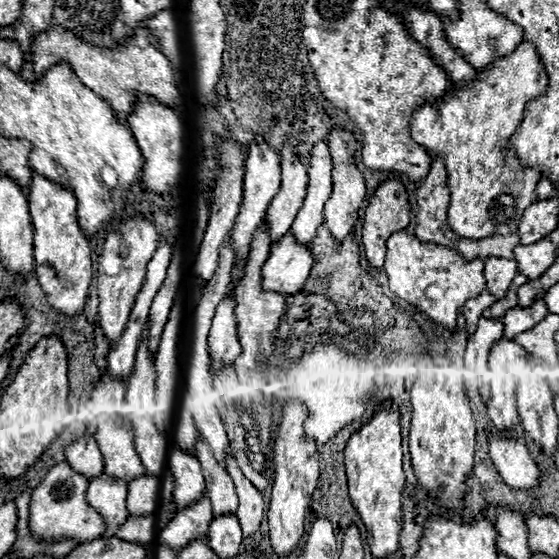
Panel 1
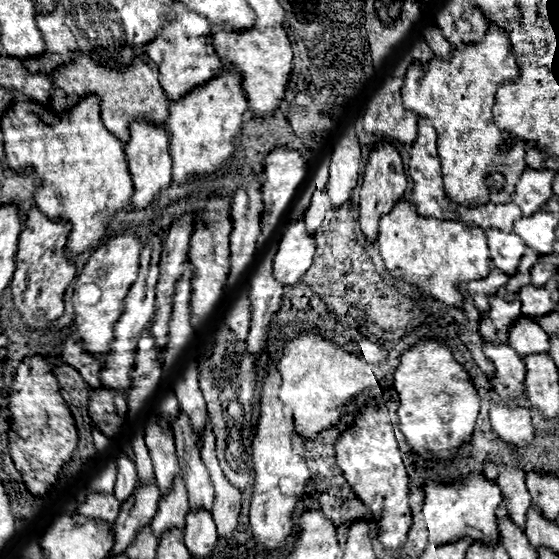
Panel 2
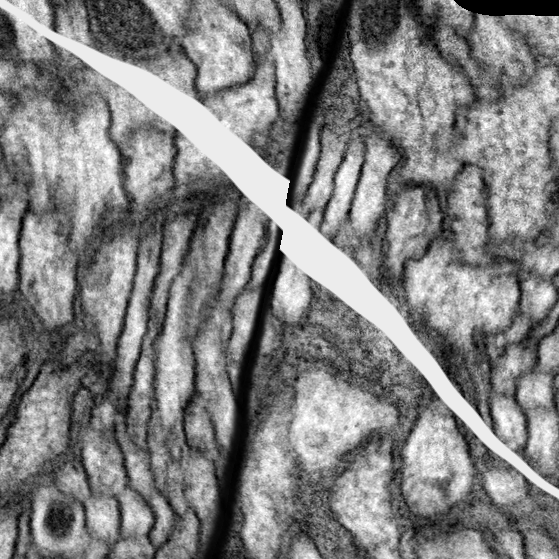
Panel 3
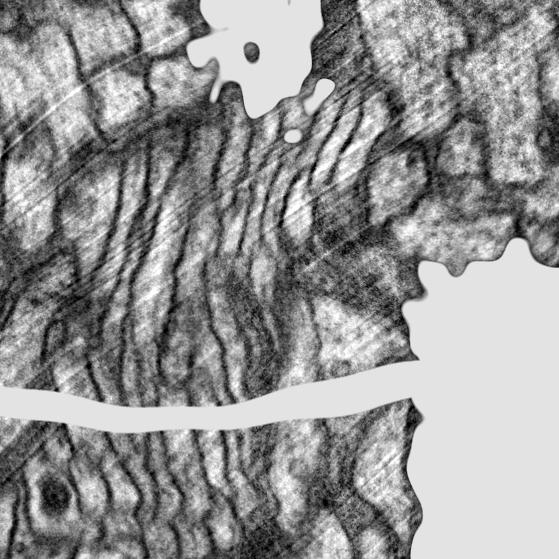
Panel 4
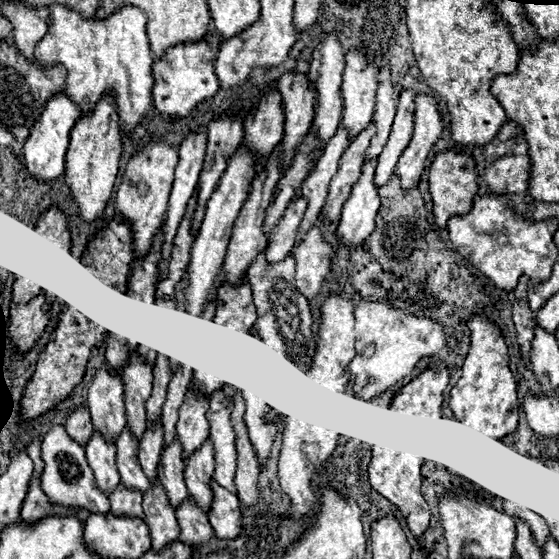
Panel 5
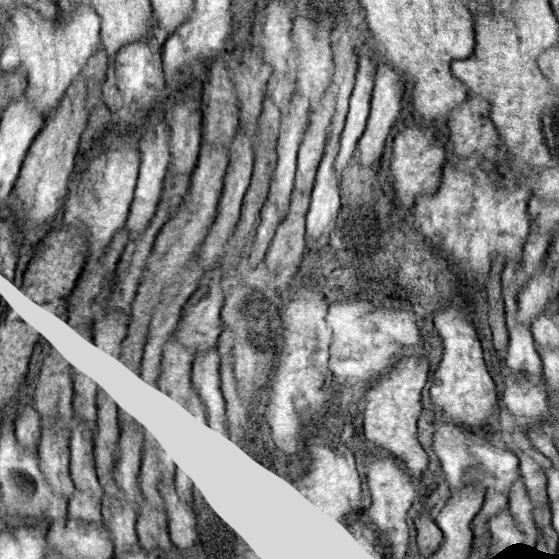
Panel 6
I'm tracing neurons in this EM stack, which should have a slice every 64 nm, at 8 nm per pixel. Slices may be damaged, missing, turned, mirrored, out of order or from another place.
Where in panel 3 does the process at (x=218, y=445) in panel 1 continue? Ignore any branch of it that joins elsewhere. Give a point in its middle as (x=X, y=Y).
(x=211, y=352)

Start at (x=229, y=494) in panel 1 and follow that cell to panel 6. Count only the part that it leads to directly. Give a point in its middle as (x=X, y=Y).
(x=206, y=377)

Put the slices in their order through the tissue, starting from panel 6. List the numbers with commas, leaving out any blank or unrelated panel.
6, 5, 4, 3, 2, 1

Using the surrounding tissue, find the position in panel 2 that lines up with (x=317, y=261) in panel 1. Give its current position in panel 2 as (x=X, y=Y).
(x=315, y=262)

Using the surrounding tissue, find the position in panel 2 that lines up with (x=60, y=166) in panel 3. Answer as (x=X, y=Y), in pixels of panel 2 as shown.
(x=62, y=156)

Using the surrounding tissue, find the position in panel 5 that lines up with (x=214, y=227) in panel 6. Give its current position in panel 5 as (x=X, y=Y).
(x=243, y=211)

